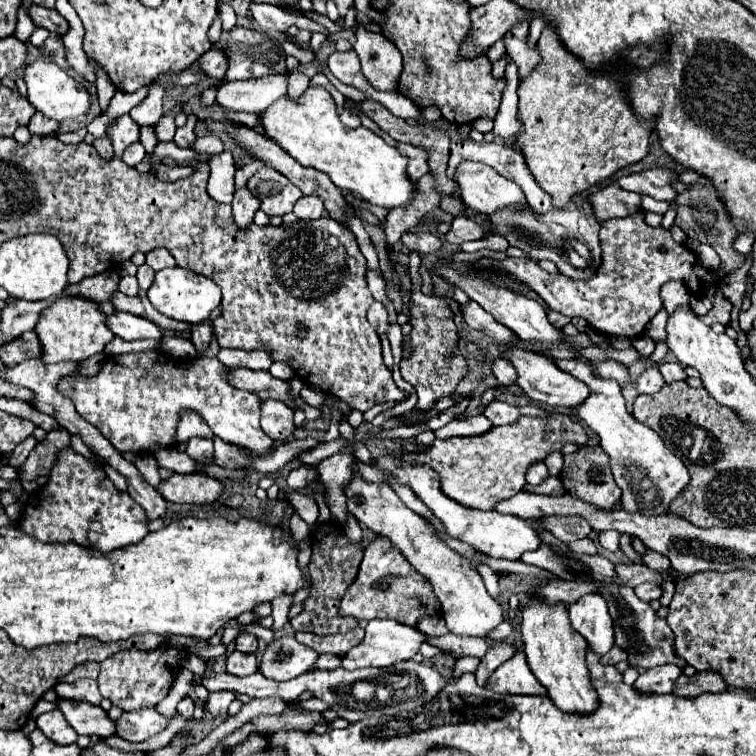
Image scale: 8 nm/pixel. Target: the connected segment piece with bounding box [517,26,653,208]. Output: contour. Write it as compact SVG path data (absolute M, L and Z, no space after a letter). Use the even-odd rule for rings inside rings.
M551 26L543 28L537 50L541 62L517 88L521 122L517 148L537 184L553 198L553 208L563 208L573 196L645 158L653 126L651 120L645 124L631 112L619 80L581 68L583 62L563 48ZM541 76L547 76L547 92Z

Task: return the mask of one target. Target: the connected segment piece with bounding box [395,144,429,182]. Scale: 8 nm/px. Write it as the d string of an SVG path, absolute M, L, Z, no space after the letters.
M397 144L395 146L399 150L399 154L409 158L409 166L407 166L407 176L411 176L411 182L419 180L421 176L427 174L427 152L423 152L421 148L415 148L411 144Z

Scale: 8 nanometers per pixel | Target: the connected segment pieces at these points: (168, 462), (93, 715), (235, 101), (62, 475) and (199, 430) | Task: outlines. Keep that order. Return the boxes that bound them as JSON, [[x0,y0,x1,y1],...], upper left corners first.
[[155,448,201,474],[55,698,115,738],[217,74,287,112],[17,446,149,552],[173,410,213,446]]

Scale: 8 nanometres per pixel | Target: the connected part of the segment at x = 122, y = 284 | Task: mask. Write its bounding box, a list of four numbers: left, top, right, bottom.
[119,276,139,296]

